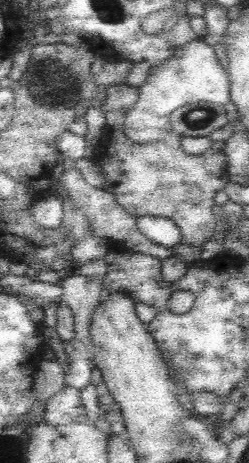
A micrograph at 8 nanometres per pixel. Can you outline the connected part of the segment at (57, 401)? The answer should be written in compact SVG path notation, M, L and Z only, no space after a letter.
M63 385L49 401L45 409L45 423L51 425L77 425L77 423L89 423L87 409L81 399L81 391L69 385Z

